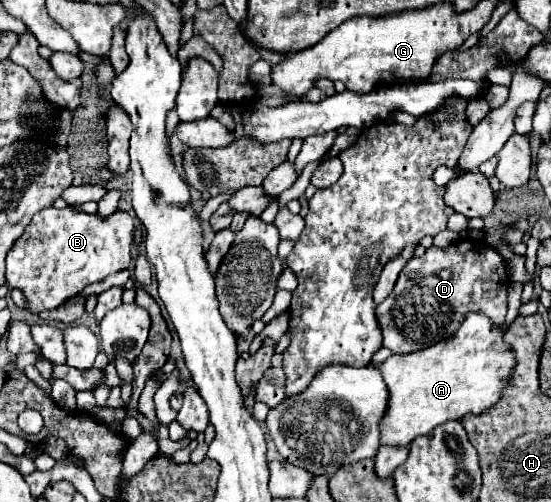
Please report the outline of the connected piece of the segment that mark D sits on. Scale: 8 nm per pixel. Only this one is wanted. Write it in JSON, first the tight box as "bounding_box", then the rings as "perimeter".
{"bounding_box":[375,239,509,355],"perimeter":[[[461,239],[457,243],[451,243],[445,249],[429,247],[425,251],[425,255],[413,257],[403,267],[393,293],[375,311],[379,327],[383,331],[383,347],[387,347],[399,355],[407,355],[407,353],[431,347],[431,345],[439,343],[441,339],[447,339],[449,335],[453,335],[469,311],[489,315],[493,319],[493,323],[505,323],[507,287],[509,287],[507,265],[505,265],[503,257],[499,255],[499,251],[493,249],[491,245],[487,245],[483,241],[475,243],[471,239]]]}

